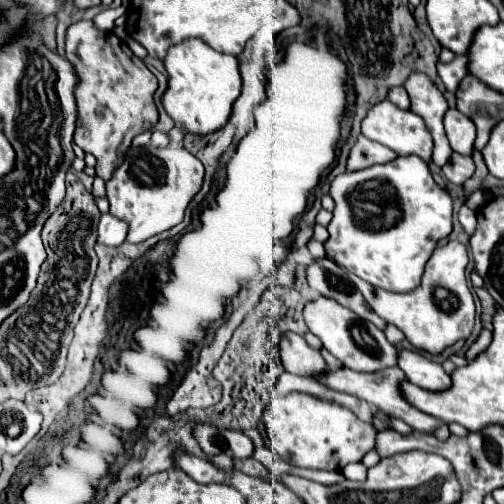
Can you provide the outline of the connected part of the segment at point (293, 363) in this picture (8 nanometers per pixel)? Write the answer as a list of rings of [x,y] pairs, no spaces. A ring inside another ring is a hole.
[[[283,333],[281,335],[281,359],[287,371],[297,373],[297,375],[305,375],[305,377],[315,377],[319,373],[323,373],[327,369],[321,353],[317,349],[313,349],[303,335],[297,333]]]

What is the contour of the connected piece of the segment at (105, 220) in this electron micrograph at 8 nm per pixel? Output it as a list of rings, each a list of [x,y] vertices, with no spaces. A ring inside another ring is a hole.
[[[103,213],[99,221],[99,241],[103,245],[121,245],[127,237],[127,225],[121,219],[115,219],[111,213]]]

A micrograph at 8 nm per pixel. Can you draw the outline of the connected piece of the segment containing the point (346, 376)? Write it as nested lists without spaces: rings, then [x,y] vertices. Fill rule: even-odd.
[[[395,365],[395,367],[381,369],[381,371],[377,371],[377,373],[359,373],[359,371],[353,371],[353,369],[347,369],[347,367],[339,367],[339,369],[335,369],[335,371],[329,369],[329,371],[325,371],[323,375],[317,377],[319,383],[323,383],[323,385],[335,389],[335,391],[343,391],[343,393],[355,395],[355,397],[367,401],[371,407],[377,407],[377,409],[383,411],[385,415],[395,417],[395,419],[401,419],[401,421],[405,421],[407,425],[411,425],[413,429],[417,429],[417,431],[431,433],[435,427],[441,425],[441,421],[435,419],[435,417],[431,417],[431,415],[427,415],[427,413],[423,413],[423,411],[419,411],[419,409],[415,409],[415,407],[411,407],[411,405],[401,397],[401,393],[399,393],[399,383],[401,383],[403,379],[405,379],[405,375],[403,375],[403,371],[401,371],[397,365]]]

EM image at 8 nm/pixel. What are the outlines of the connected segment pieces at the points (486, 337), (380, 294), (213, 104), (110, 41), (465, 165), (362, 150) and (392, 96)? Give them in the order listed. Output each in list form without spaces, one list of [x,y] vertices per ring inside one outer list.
[[[483,329],[481,333],[479,333],[479,337],[477,337],[477,341],[467,349],[467,353],[465,353],[465,357],[471,361],[471,359],[475,359],[481,351],[485,351],[487,347],[489,347],[489,343],[491,343],[491,331],[487,331],[487,329]]]
[[[449,241],[445,247],[435,249],[435,253],[431,255],[431,261],[425,265],[421,285],[407,293],[383,291],[361,281],[351,273],[347,275],[351,277],[351,281],[355,281],[365,301],[369,303],[369,307],[387,323],[397,325],[413,347],[425,349],[429,353],[441,353],[445,347],[467,337],[469,331],[473,329],[475,303],[465,279],[467,263],[469,263],[467,247],[459,241]]]
[[[183,41],[183,45],[169,49],[165,59],[175,59],[173,63],[167,61],[169,85],[161,97],[165,113],[175,121],[177,127],[183,127],[185,133],[209,135],[219,131],[229,121],[233,103],[241,95],[237,59],[203,45],[203,41]]]
[[[79,21],[67,29],[65,55],[77,65],[79,77],[83,77],[83,85],[75,91],[79,125],[73,141],[97,159],[97,175],[107,181],[123,163],[133,137],[143,131],[151,131],[159,119],[153,103],[157,77],[139,57],[133,55],[125,41],[111,31],[99,31],[93,21]]]
[[[453,153],[451,159],[443,165],[443,175],[455,185],[463,185],[473,175],[473,171],[475,171],[473,159],[461,153]]]
[[[359,135],[357,143],[353,145],[349,159],[347,159],[347,171],[359,171],[363,167],[371,167],[371,165],[377,165],[377,163],[389,163],[395,157],[397,157],[395,151]]]
[[[391,87],[387,93],[387,99],[401,109],[409,109],[409,97],[407,97],[405,87]]]

